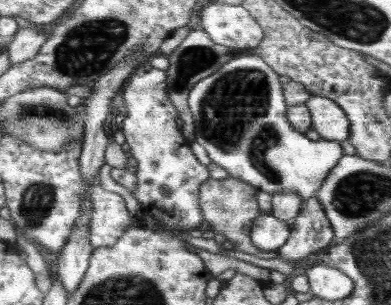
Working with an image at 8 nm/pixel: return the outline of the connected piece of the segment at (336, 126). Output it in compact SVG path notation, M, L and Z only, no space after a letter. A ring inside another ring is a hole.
M313 95L305 103L311 113L312 129L315 130L324 140L338 141L339 143L351 137L351 122L345 111L333 100L323 96Z

